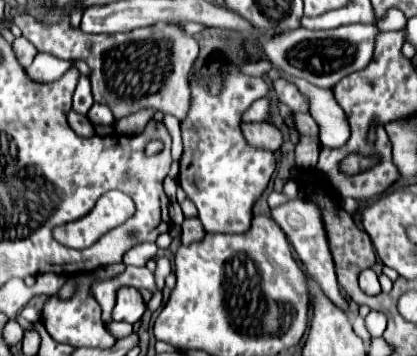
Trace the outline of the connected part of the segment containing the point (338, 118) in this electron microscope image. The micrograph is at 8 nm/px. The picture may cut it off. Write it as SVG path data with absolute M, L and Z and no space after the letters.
M286 75L288 81L292 81L310 101L310 115L316 119L320 127L320 143L328 149L342 147L350 137L350 127L346 121L346 115L338 101L332 97L332 91L320 89L316 85L310 85L304 79Z

